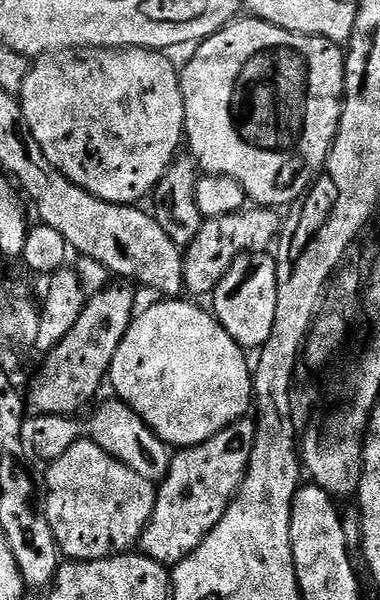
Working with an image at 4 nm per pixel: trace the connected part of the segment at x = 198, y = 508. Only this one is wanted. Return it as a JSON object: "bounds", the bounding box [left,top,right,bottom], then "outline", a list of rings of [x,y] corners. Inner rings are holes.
{"bounds":[138,419,254,567],"outline":[[[244,419],[234,421],[217,435],[205,439],[205,443],[180,448],[171,458],[171,470],[167,472],[167,478],[158,482],[155,510],[145,531],[139,537],[138,552],[157,563],[174,567],[182,563],[190,553],[197,551],[197,547],[201,547],[205,535],[209,535],[209,531],[213,531],[213,527],[217,527],[217,523],[221,523],[221,515],[225,515],[229,503],[241,487],[247,474],[249,459],[253,455],[254,442],[254,420]]]}

